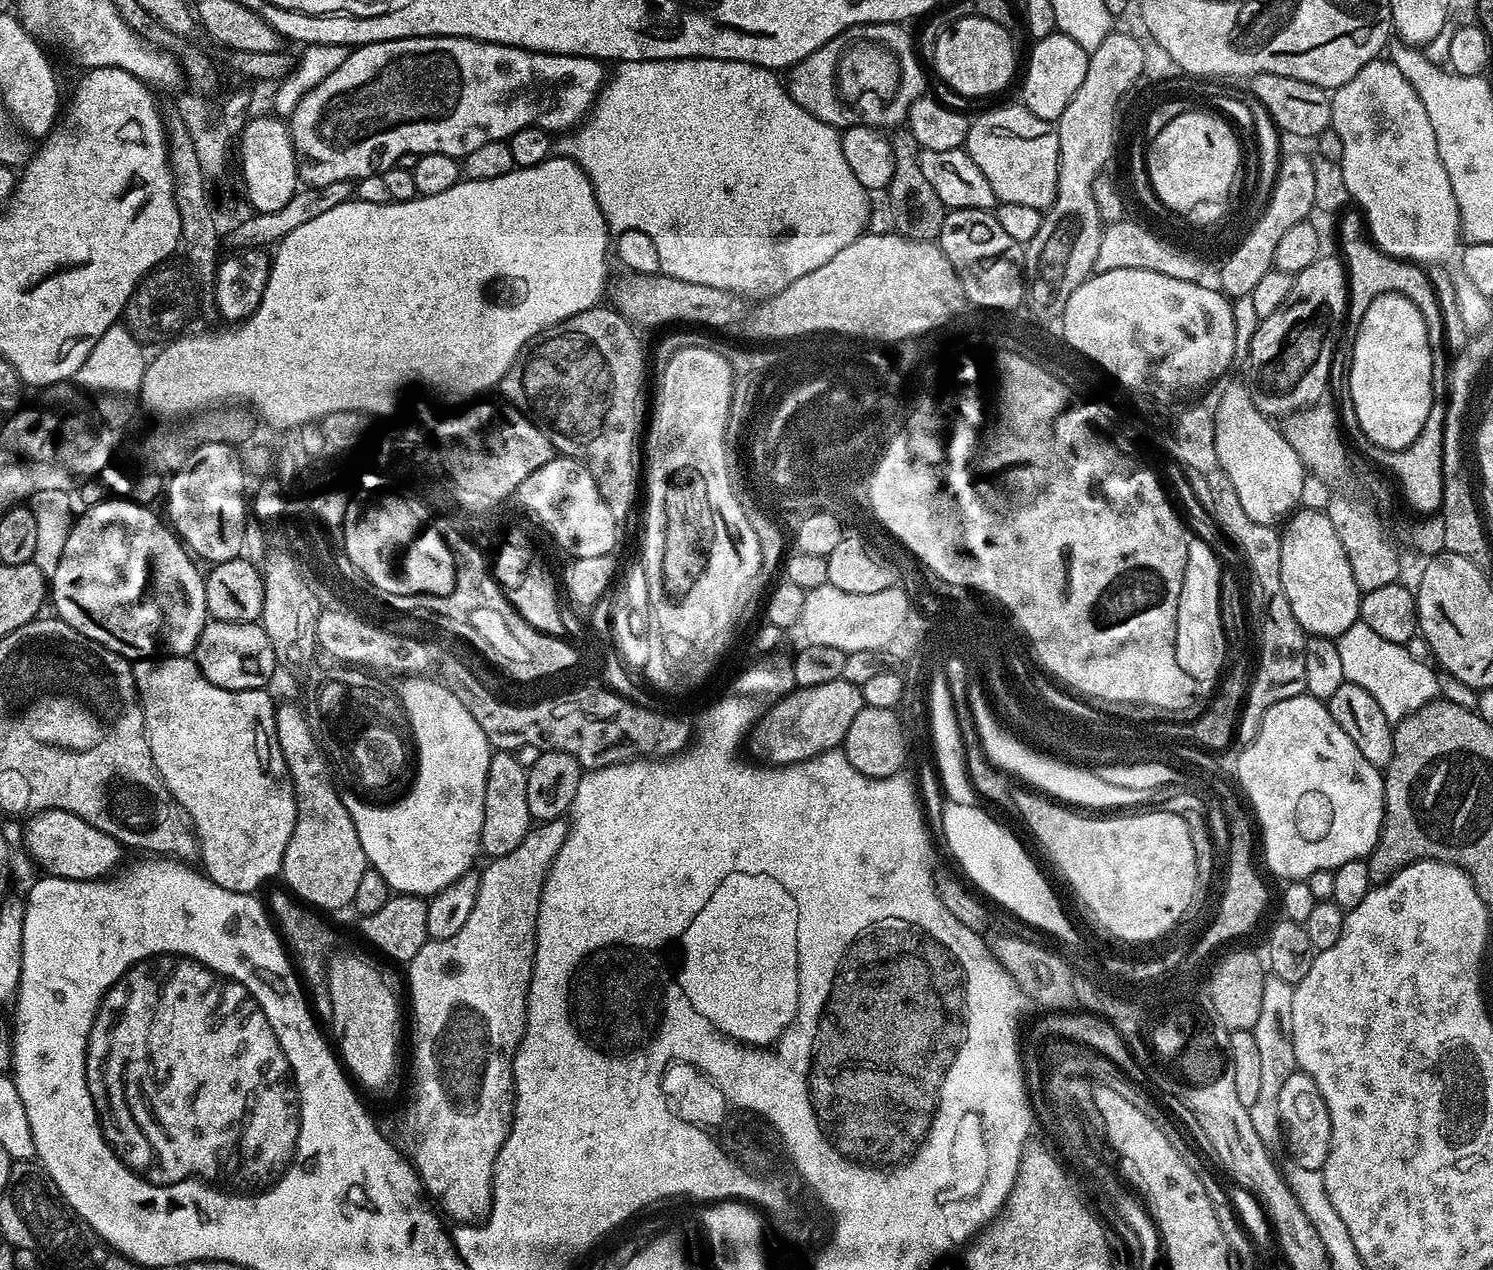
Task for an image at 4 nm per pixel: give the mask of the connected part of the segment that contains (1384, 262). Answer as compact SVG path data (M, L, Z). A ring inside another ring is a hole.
M1345 211L1340 220L1340 248L1344 267L1352 264L1348 273L1348 284L1356 284L1356 288L1348 287L1348 315L1356 316L1360 308L1364 307L1364 300L1368 296L1376 296L1376 288L1364 288L1364 284L1412 284L1416 288L1416 300L1414 306L1422 314L1426 322L1428 331L1428 341L1430 344L1446 344L1446 334L1444 334L1444 312L1440 309L1440 300L1436 297L1436 292L1432 289L1432 284L1428 281L1428 276L1419 263L1413 263L1411 260L1402 260L1398 257L1388 256L1381 252L1372 242L1369 233L1366 231L1365 218L1359 211Z

